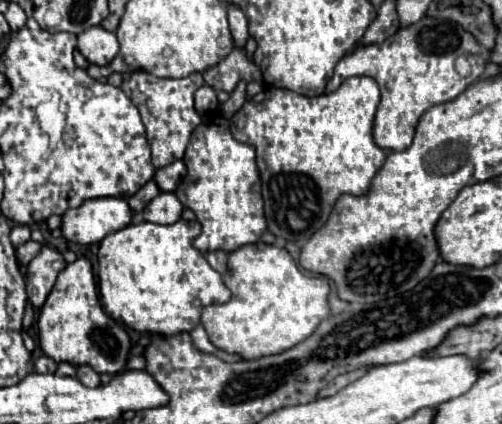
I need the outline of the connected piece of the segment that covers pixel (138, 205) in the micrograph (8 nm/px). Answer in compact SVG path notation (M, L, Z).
M148 181L136 195L128 197L128 205L130 205L130 211L132 213L140 213L156 195L160 193L160 189L156 187L154 181Z

